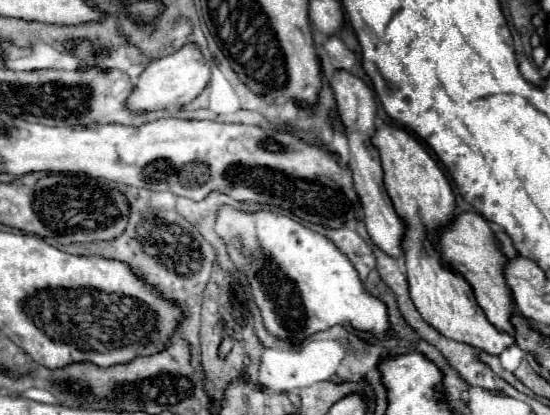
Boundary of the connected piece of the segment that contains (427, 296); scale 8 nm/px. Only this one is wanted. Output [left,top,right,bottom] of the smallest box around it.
[371,124,515,356]

